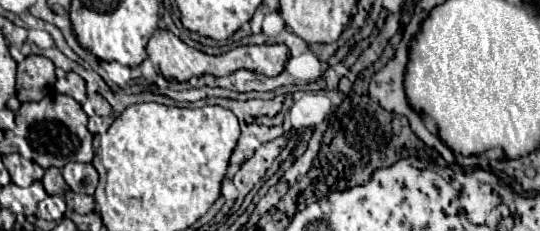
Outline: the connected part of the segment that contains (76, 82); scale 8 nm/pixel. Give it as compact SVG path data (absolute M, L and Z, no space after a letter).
M59 72L54 88L56 93L72 96L80 104L86 102L86 82L76 72Z

